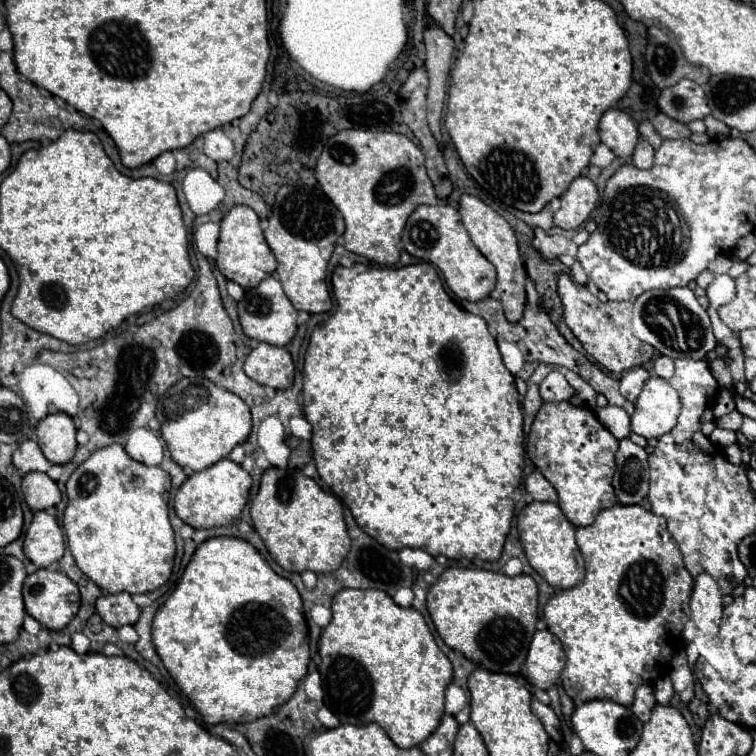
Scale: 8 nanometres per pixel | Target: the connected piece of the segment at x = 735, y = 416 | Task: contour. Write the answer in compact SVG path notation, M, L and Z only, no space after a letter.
M731 411L731 413L723 415L721 419L717 419L715 423L717 423L717 427L731 429L731 431L739 431L741 429L741 423L743 423L743 415L739 411Z

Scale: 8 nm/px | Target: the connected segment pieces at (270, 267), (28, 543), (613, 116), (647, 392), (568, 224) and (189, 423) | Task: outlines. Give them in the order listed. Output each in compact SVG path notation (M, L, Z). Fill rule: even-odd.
M237 205L221 219L221 237L219 237L219 253L215 257L217 269L229 279L239 283L243 289L257 287L259 281L269 277L277 269L277 259L265 243L263 231L259 227L259 217L251 207Z
M47 510L35 511L35 517L25 531L23 549L31 563L49 567L64 555L65 537L62 528Z
M607 109L599 121L601 141L619 157L631 157L639 141L635 121L619 109Z
M651 375L635 401L635 413L631 415L631 431L637 435L661 437L677 423L681 401L677 391L661 377Z
M579 175L561 195L561 209L555 213L555 225L561 229L579 229L599 201L597 187L591 179Z
M181 379L167 393L159 397L157 419L161 421L161 435L169 447L173 461L181 467L201 471L221 459L231 449L243 443L251 431L251 411L241 397L231 391L215 387L209 379Z

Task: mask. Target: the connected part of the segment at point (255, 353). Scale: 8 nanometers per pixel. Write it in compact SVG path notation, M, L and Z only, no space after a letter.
M259 343L245 359L245 373L259 385L285 389L293 385L295 365L285 347Z

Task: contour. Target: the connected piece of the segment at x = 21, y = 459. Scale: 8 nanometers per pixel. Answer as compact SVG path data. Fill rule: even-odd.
M25 439L13 453L13 465L21 471L21 473L29 473L29 471L49 471L51 461L43 455L43 451L39 449L39 445L31 439Z

